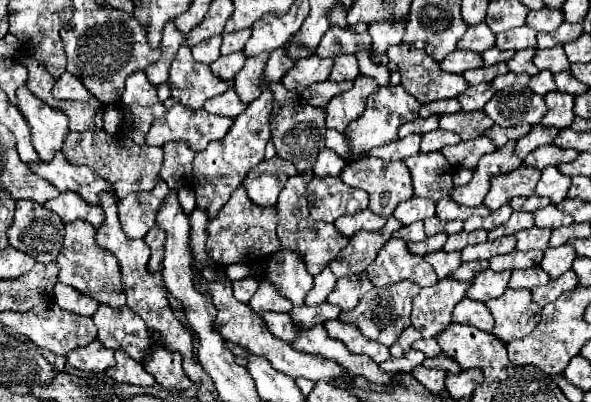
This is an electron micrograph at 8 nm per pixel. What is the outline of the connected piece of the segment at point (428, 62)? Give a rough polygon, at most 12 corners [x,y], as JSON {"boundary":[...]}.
{"boundary":[[407,44],[387,50],[401,86],[421,104],[457,98],[461,74]]}

